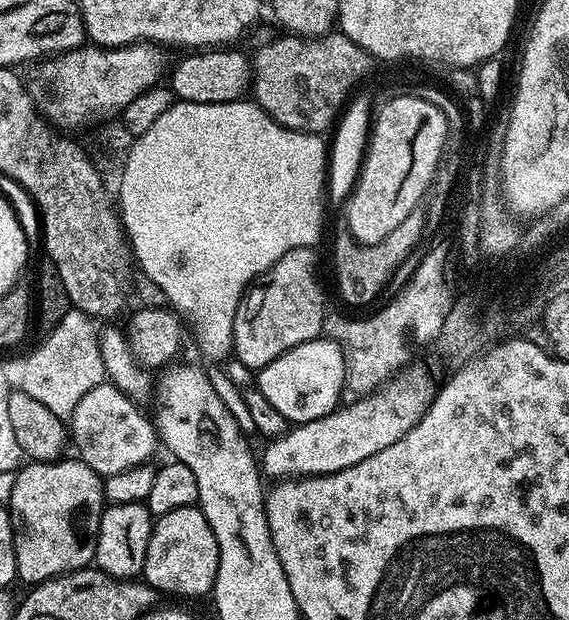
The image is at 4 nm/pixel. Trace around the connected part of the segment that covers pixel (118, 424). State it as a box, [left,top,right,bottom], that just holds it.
[69,380,159,476]

